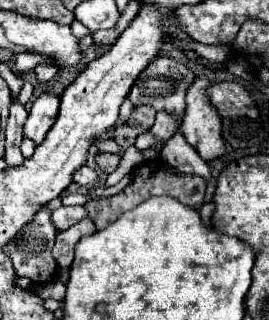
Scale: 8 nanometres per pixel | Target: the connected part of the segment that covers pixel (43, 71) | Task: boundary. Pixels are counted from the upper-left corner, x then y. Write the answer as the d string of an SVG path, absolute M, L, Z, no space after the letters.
M39 64L35 68L35 74L37 74L37 82L43 86L43 84L47 84L57 74L57 68L55 66L47 66L47 64Z

